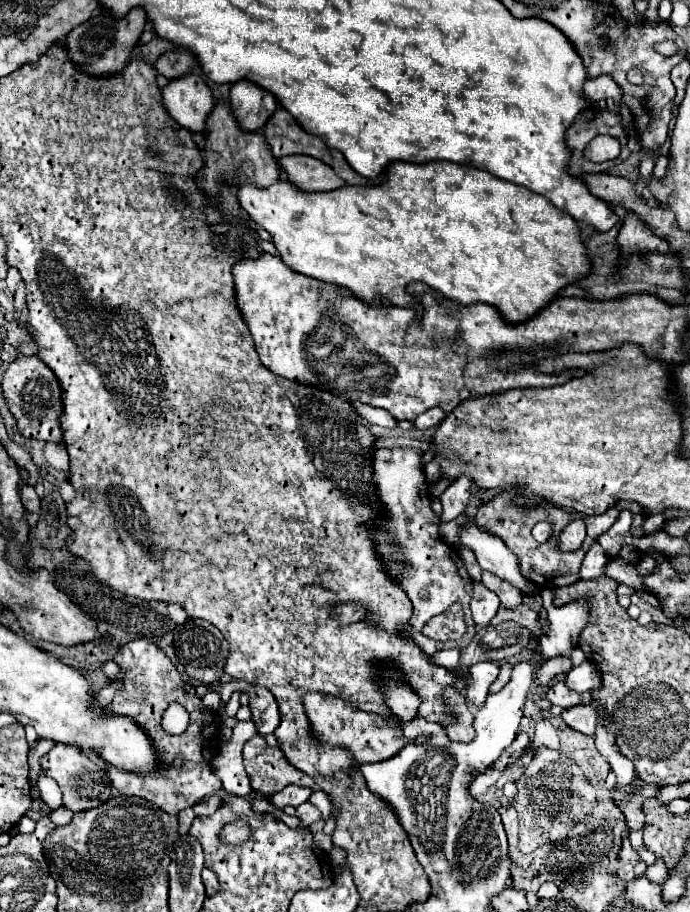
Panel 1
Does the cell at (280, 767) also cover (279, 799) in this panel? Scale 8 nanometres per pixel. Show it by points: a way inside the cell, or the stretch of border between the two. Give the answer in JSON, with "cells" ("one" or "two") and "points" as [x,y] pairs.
{"cells":"two","points":[[270,796],[278,793],[278,791],[282,791],[288,785],[299,785],[314,789]]}

